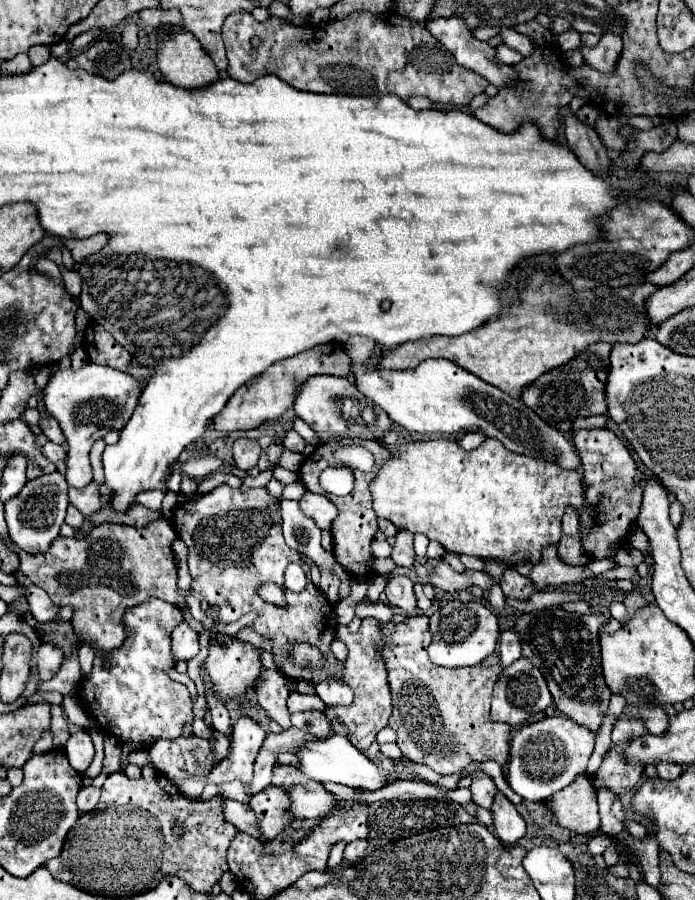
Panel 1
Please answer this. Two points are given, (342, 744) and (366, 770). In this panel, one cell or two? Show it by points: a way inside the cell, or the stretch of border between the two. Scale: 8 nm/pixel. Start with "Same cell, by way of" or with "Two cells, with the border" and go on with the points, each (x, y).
Same cell, by way of (352, 759)

